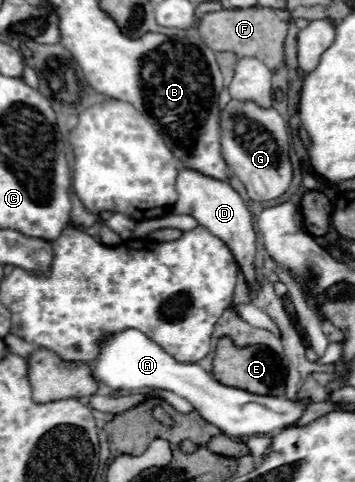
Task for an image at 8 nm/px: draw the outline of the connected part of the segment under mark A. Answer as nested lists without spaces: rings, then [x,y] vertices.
[[[126,329],[108,337],[102,343],[100,355],[90,363],[92,373],[98,381],[110,385],[112,389],[166,389],[176,395],[188,399],[194,409],[212,425],[216,425],[228,437],[246,437],[256,433],[278,433],[290,425],[294,425],[304,409],[312,403],[306,399],[288,399],[274,395],[254,395],[244,389],[220,385],[208,371],[204,371],[198,363],[178,363],[174,361],[160,345],[150,341],[138,329]]]

